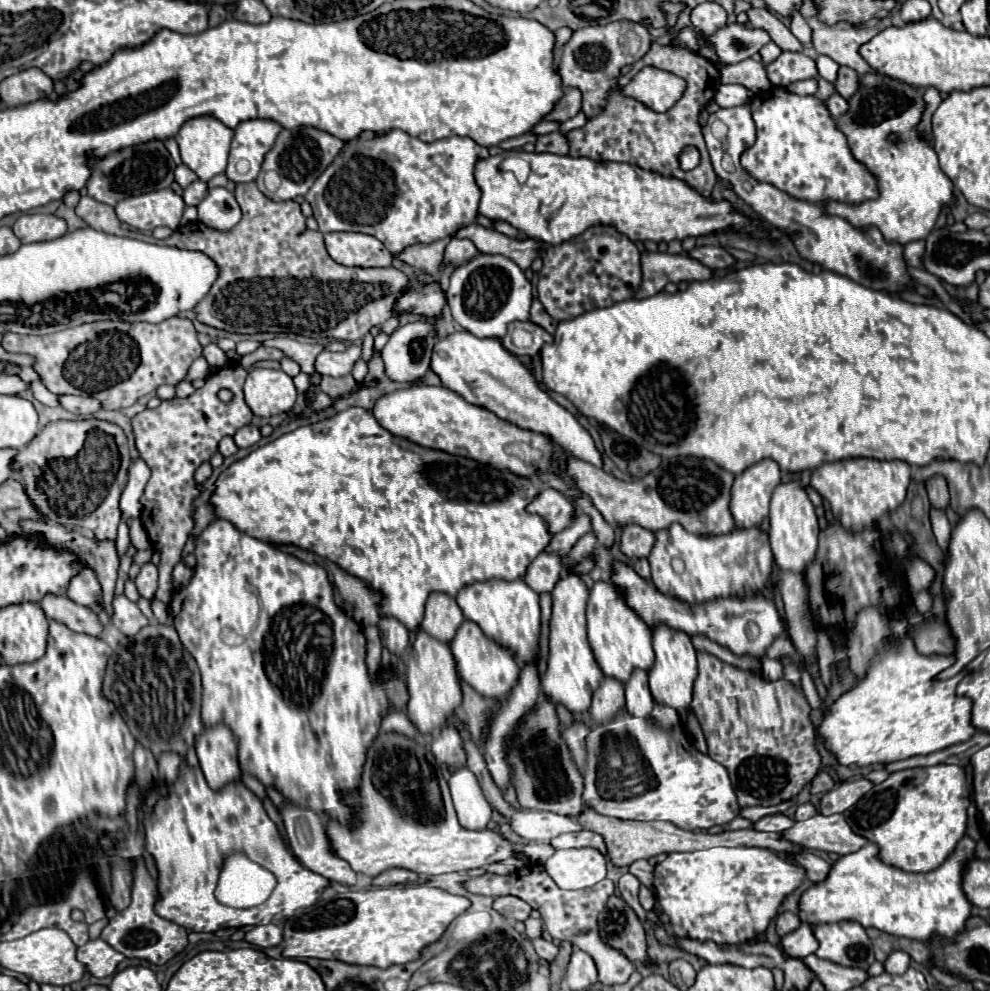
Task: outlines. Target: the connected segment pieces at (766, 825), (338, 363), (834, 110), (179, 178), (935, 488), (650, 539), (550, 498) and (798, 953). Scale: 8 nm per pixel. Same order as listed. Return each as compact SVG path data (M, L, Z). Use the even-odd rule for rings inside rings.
M772 814L772 816L766 816L766 818L758 820L754 824L754 828L756 830L762 830L762 832L784 832L784 830L792 828L794 822L796 820L792 820L792 818L784 816L784 814Z
M348 346L346 352L330 352L322 350L316 356L314 368L318 374L328 374L328 376L346 376L350 374L354 362L360 358L360 346Z
M832 94L828 100L824 100L824 106L828 106L832 116L840 116L848 110L848 102L840 94Z
M178 166L176 168L176 182L182 186L182 188L188 188L192 182L196 180L196 174L192 174L192 170L188 170L188 166Z
M934 476L926 482L926 490L928 490L928 498L932 508L938 510L946 510L950 506L950 494L948 494L948 486L946 480L942 476Z
M628 524L624 526L622 530L622 536L620 536L620 550L636 560L636 558L646 558L650 554L654 546L654 532L642 528L642 526L636 526L636 524Z
M544 488L540 492L540 496L528 506L528 512L540 514L548 522L550 532L556 534L556 532L560 532L572 524L576 506L562 492L554 490L554 488Z
M802 924L798 930L794 930L792 934L788 934L788 936L782 938L780 948L784 950L786 956L806 958L808 954L814 954L816 952L818 942L816 942L812 930L808 928L808 924Z

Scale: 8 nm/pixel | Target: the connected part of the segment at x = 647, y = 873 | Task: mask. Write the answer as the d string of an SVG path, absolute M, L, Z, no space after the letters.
M636 860L634 864L630 864L630 866L628 866L628 870L630 870L630 874L638 876L638 880L640 880L641 884L646 884L646 886L650 888L655 901L652 911L656 914L659 922L666 924L666 918L664 918L664 914L658 914L658 906L656 906L658 895L656 894L655 889L652 888L652 870L654 870L654 866L650 866L646 860Z

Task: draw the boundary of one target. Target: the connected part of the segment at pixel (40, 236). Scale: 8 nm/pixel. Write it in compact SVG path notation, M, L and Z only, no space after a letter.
M22 214L12 230L22 244L48 242L66 234L66 222L54 214Z

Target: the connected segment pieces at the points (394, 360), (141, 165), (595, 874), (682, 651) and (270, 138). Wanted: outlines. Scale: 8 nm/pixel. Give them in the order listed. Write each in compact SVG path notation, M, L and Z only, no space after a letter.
M420 318L416 322L408 322L400 328L396 328L390 334L390 340L386 342L384 350L382 350L382 360L386 364L386 376L394 382L402 382L402 384L410 384L416 382L418 378L422 378L426 374L426 370L430 368L430 360L432 360L432 350L438 342L438 332L434 328L434 324L426 318Z
M152 140L146 144L138 144L138 146L108 154L104 160L100 160L96 164L90 180L86 182L86 190L88 190L90 198L94 198L102 204L114 206L116 202L124 200L128 196L138 196L138 194L170 188L170 184L174 182L174 168L176 168L176 164L172 162L164 142Z
M594 848L556 850L544 866L550 878L564 890L590 888L606 878L606 858Z
M658 626L652 634L652 646L656 652L656 662L650 668L650 692L658 704L672 706L672 708L684 708L690 706L692 700L692 686L698 674L696 666L696 650L690 642L690 638L684 632L670 630L666 626Z
M246 120L236 128L230 158L228 158L228 180L232 182L254 182L264 154L272 150L282 126L274 120Z

